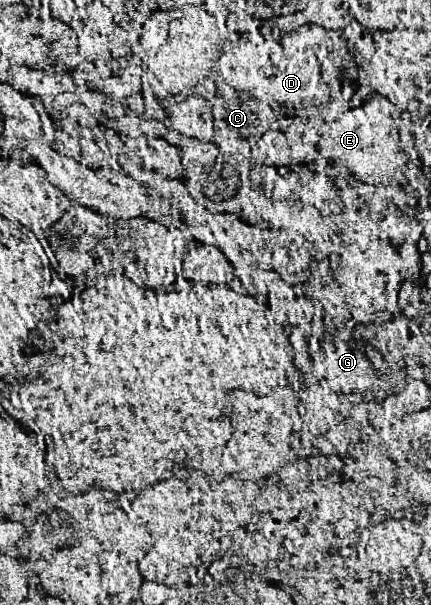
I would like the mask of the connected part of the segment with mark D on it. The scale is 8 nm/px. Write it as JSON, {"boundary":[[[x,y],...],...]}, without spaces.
{"boundary":[[[303,23],[299,29],[291,33],[279,33],[279,31],[265,31],[265,29],[255,29],[251,33],[245,33],[239,37],[239,41],[221,55],[217,63],[217,73],[231,85],[231,89],[239,93],[249,93],[251,97],[263,101],[277,117],[283,119],[299,119],[303,115],[315,115],[319,117],[327,105],[329,105],[329,87],[321,81],[319,77],[319,61],[315,57],[317,43],[325,41],[327,29],[315,23]]]}

